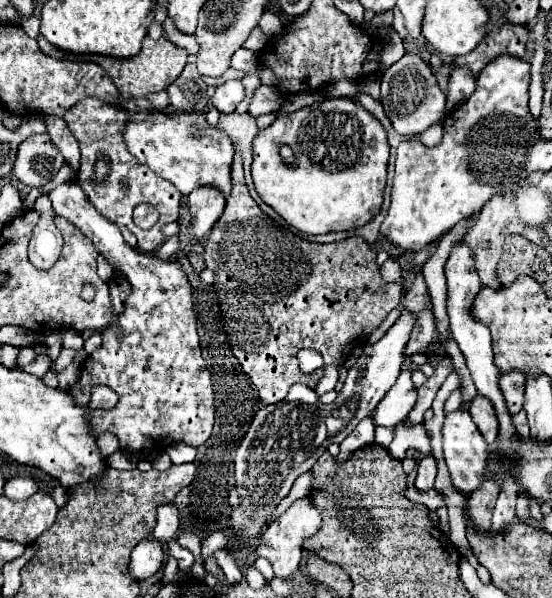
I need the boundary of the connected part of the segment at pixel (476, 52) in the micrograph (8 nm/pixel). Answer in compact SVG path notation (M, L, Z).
M505 23L495 35L487 35L485 41L481 41L481 45L477 49L473 49L473 53L455 57L453 65L467 67L473 73L473 77L477 77L489 61L493 61L501 55L525 59L527 57L527 53L525 53L527 37L529 37L529 33L525 33L525 25Z

